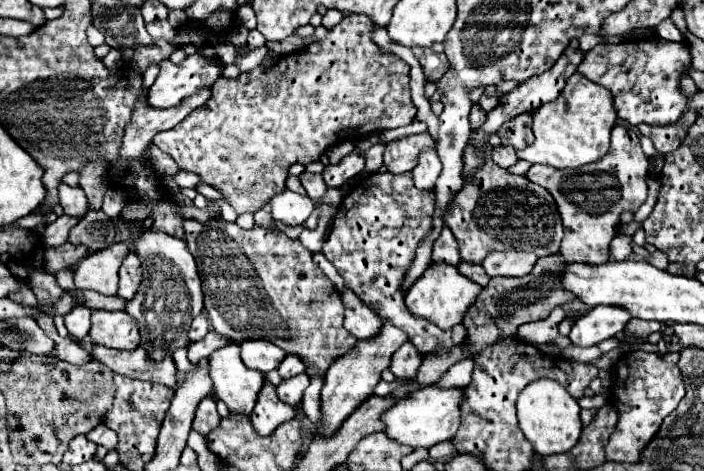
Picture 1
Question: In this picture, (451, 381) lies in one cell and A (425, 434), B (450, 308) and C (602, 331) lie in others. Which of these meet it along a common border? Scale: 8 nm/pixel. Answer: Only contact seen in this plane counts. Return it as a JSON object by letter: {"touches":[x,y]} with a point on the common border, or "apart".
{"A":{"touches":[448,388]},"B":"apart","C":"apart"}

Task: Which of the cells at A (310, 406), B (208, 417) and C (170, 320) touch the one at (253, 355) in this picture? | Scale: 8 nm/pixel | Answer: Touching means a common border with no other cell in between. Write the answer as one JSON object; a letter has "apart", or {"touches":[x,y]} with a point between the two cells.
{"A":"apart","B":"apart","C":"apart"}

